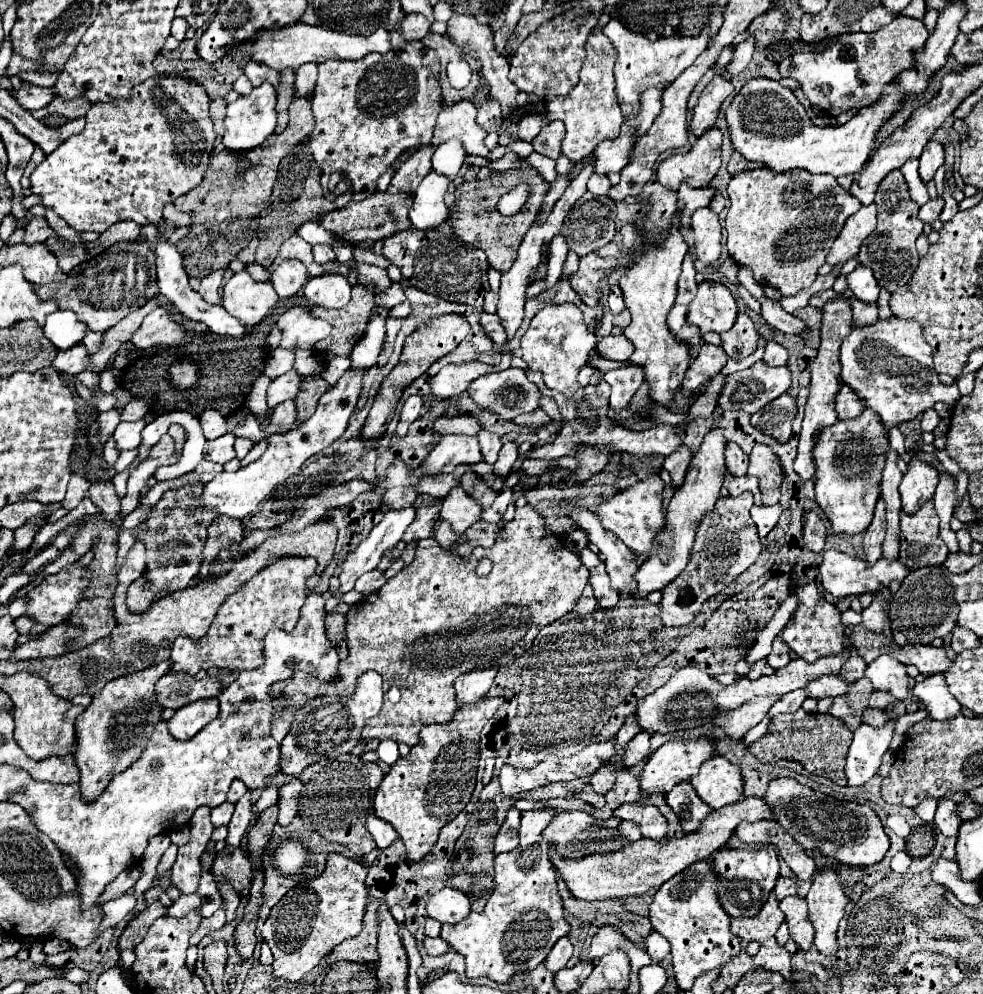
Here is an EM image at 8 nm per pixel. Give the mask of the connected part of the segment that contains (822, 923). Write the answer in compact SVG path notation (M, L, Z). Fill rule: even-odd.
M821 869L813 885L807 893L807 903L809 903L809 921L815 927L815 939L813 945L819 949L823 955L835 955L839 945L835 939L839 921L845 915L847 907L847 897L839 885L839 879L833 869Z

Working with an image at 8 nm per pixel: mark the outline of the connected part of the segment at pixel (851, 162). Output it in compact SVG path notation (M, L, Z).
M961 1L957 3L949 3L941 13L939 13L939 21L937 21L937 29L929 35L925 47L923 47L923 53L917 55L917 63L913 69L907 69L903 71L895 83L887 85L887 89L883 91L883 95L879 97L879 101L875 101L873 105L869 107L863 107L859 109L859 113L849 119L845 125L827 125L827 127L817 127L811 123L811 117L807 115L805 107L797 101L797 97L793 95L791 89L779 85L779 81L773 81L773 79L767 79L767 77L757 77L757 79L749 79L741 91L733 97L731 105L727 107L725 111L725 121L727 121L727 129L729 129L729 137L731 137L731 143L733 143L733 149L737 153L741 153L747 161L759 161L763 163L767 169L771 169L773 173L785 173L785 171L791 171L791 169L805 169L809 173L829 173L833 177L839 177L839 175L849 175L849 173L857 173L861 171L863 163L869 159L871 151L875 149L875 135L879 131L879 127L893 115L893 111L899 111L903 101L907 99L907 95L913 95L913 93L921 93L927 85L929 85L929 77L941 69L947 61L947 55L951 51L951 45L959 33L959 21L963 19L965 15L965 5Z

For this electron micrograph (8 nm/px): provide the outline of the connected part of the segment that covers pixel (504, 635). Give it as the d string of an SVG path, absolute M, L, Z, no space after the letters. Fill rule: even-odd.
M529 503L515 509L513 521L509 521L499 531L493 547L475 547L471 557L465 561L441 549L433 539L421 539L413 563L399 571L393 579L389 579L379 589L379 593L371 593L359 611L349 611L345 627L345 643L349 647L349 655L347 659L339 661L339 675L323 683L307 673L297 673L283 683L283 695L279 695L279 691L273 687L271 735L281 743L281 739L289 731L295 707L303 705L305 699L333 693L349 695L359 675L363 675L365 671L377 671L383 677L385 701L381 711L375 717L367 719L361 739L393 739L413 747L419 741L417 735L421 727L451 721L457 709L453 681L459 673L479 667L513 665L531 647L533 639L545 625L561 619L575 607L583 593L583 587L587 585L587 579L589 569L583 567L579 553L563 547L561 537L549 531L545 519ZM481 559L489 559L493 563L493 569L487 577L479 577L475 573Z

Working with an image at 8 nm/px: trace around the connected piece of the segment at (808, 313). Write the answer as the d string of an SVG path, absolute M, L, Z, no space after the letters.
M803 307L803 309L797 309L795 311L795 315L811 329L811 327L815 327L819 321L821 321L821 309L815 309L815 307Z

